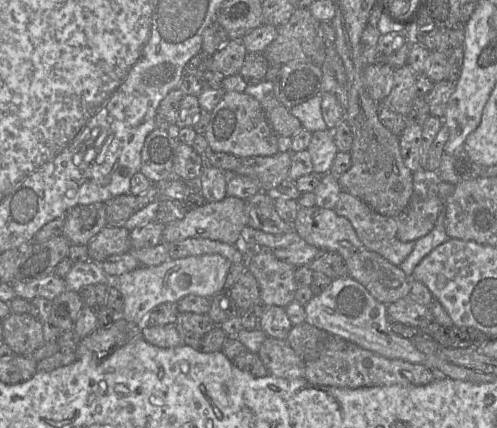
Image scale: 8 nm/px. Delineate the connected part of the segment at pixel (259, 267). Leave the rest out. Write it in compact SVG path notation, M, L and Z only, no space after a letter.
M261 248L247 257L246 270L250 271L258 282L260 298L267 306L279 306L285 308L294 301L298 286L295 281L294 265L278 259L270 248Z

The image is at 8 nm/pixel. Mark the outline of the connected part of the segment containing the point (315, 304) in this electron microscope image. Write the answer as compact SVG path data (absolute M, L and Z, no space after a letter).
M334 278L319 295L315 295L304 305L306 322L335 337L352 342L388 359L400 359L421 364L434 370L428 358L417 349L411 339L394 333L390 328L387 305L376 300L369 291L353 278Z

